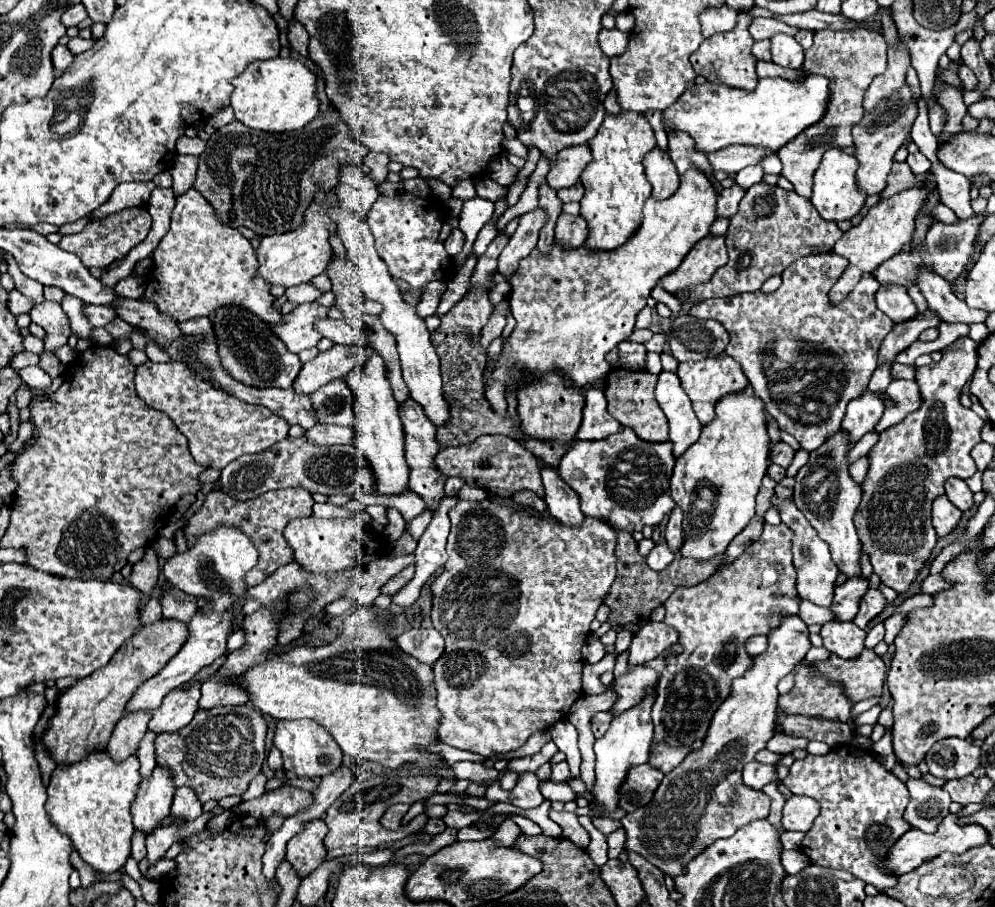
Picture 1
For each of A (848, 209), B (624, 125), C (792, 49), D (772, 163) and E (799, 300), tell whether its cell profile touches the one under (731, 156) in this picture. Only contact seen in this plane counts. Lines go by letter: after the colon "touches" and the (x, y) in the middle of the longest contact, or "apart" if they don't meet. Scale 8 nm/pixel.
A: apart
B: apart
C: apart
D: touches (762, 157)
E: apart

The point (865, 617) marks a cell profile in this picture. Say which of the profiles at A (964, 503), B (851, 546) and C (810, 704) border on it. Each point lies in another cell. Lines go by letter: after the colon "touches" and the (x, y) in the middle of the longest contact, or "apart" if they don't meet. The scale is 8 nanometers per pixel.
A: apart
B: apart
C: apart

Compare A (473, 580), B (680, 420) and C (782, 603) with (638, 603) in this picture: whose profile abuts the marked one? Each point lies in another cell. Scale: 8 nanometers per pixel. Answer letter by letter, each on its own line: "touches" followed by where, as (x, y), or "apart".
A: touches (615, 567)
B: apart
C: touches (688, 585)

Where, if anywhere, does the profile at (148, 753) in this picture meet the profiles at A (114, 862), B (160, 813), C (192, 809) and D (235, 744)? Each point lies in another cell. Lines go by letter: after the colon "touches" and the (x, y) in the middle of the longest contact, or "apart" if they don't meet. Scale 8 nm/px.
A: touches (139, 766)
B: touches (151, 773)
C: apart
D: touches (154, 750)

